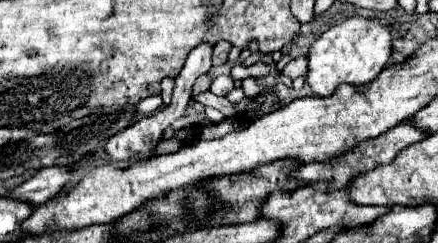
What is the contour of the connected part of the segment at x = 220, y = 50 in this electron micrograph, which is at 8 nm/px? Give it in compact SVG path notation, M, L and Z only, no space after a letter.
M220 41L213 47L212 65L220 66L228 62L228 54L232 45L227 41Z

